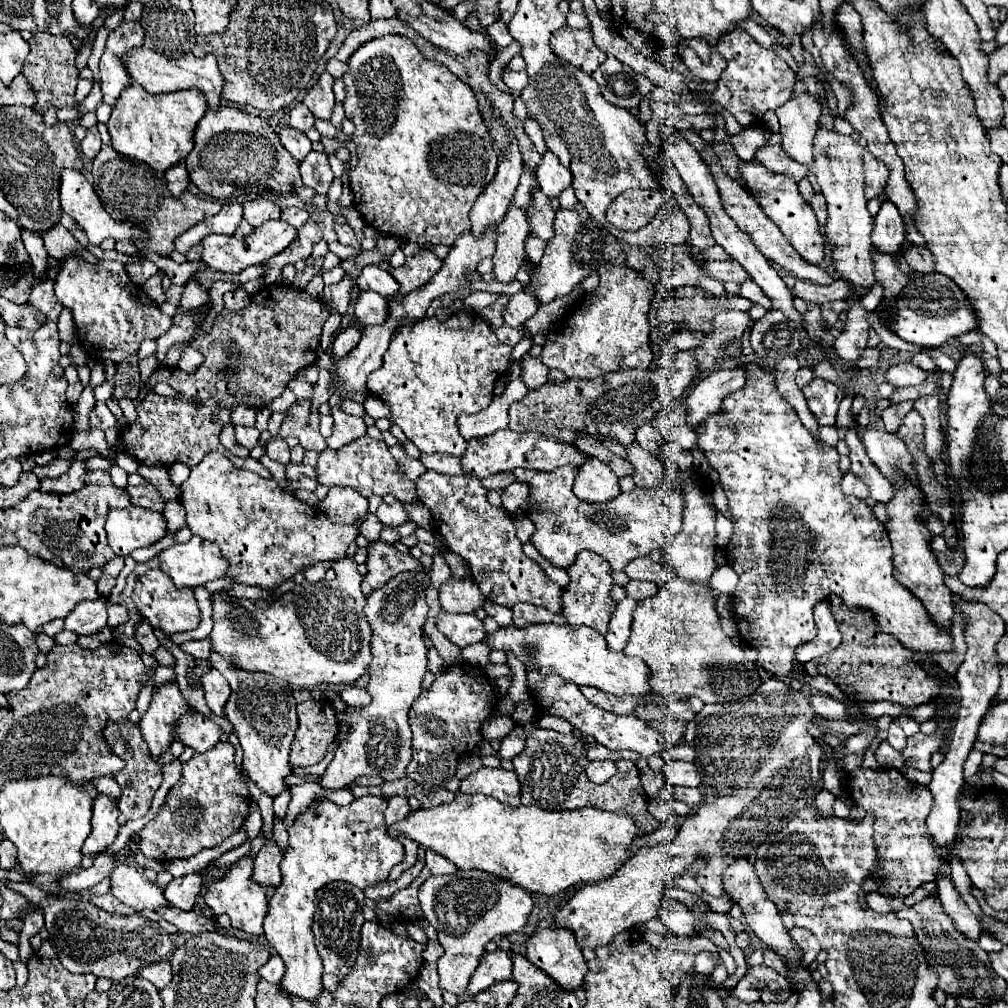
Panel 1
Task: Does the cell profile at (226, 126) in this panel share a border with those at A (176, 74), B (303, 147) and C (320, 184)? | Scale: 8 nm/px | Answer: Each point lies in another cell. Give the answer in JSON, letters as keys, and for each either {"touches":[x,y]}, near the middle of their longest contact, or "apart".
{"A":{"touches":[213,109]},"B":{"touches":[287,150]},"C":{"touches":[300,175]}}

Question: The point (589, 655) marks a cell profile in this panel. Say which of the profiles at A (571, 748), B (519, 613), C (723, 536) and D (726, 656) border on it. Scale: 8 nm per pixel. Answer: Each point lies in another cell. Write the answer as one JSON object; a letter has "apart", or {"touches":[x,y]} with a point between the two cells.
{"A":"apart","B":{"touches":[539,624]},"C":"apart","D":{"touches":[646,665]}}

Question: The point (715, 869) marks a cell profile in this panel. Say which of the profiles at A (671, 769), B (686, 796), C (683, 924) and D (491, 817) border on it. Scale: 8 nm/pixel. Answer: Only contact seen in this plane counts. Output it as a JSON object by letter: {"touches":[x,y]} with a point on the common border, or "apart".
{"A":{"touches":[698,773]},"B":{"touches":[702,798]},"C":{"touches":[659,907]},"D":{"touches":[610,876]}}

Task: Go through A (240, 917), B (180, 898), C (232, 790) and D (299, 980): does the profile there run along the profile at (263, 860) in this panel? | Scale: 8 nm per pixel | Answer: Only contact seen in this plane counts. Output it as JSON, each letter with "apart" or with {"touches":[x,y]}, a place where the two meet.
{"A":{"touches":[254,878]},"B":"apart","C":"apart","D":{"touches":[280,870]}}

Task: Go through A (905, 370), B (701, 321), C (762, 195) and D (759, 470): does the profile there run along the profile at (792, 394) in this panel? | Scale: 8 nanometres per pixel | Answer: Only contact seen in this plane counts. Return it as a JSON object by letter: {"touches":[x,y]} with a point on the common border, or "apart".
{"A":"apart","B":"apart","C":"apart","D":{"touches":[793,408]}}

